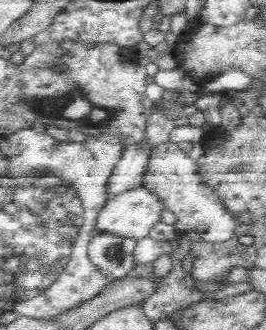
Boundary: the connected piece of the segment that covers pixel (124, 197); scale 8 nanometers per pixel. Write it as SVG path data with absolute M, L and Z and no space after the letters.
M142 186L129 189L105 201L94 223L94 235L142 239L148 236L148 229L160 220L162 207L160 200Z

